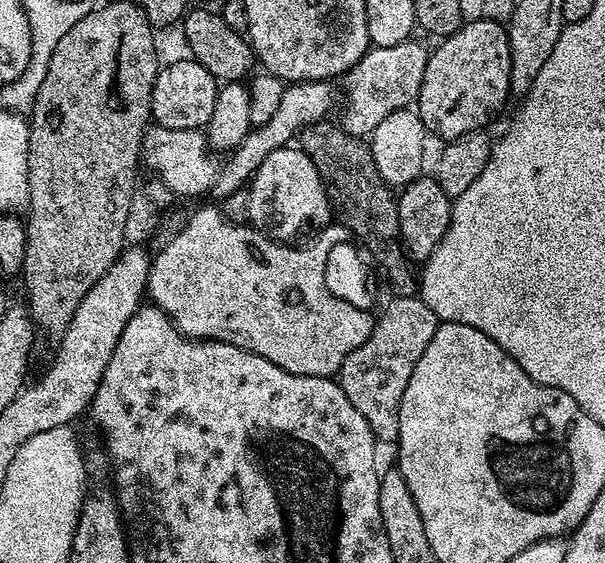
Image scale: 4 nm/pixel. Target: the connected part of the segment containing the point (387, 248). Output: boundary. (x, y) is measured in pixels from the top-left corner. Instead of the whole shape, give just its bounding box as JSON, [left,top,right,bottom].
[299,123,419,296]

